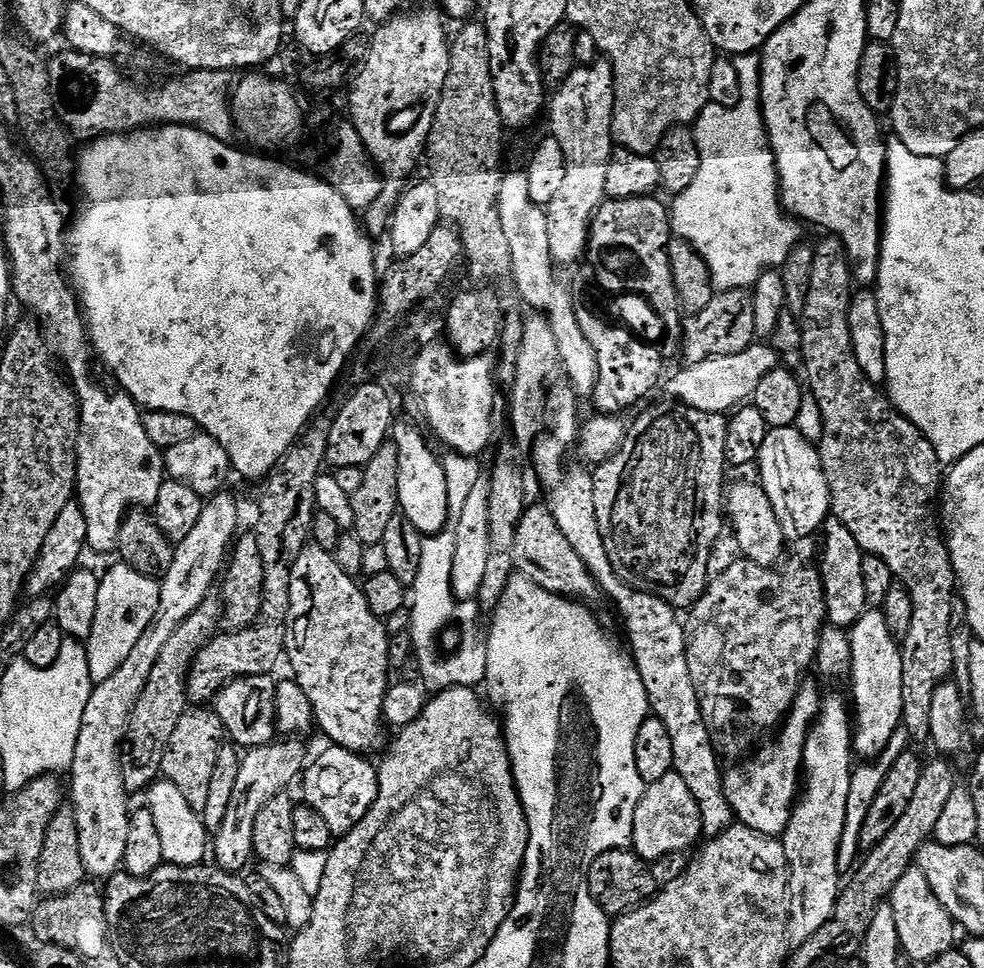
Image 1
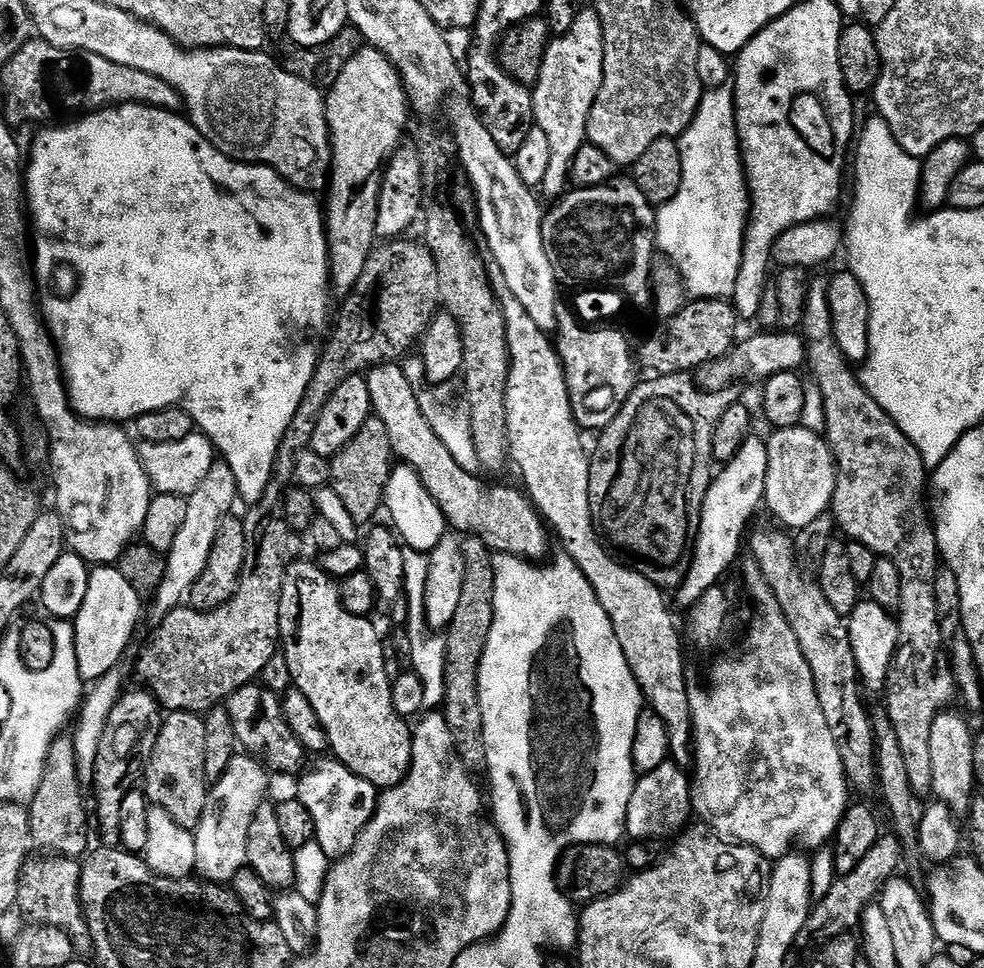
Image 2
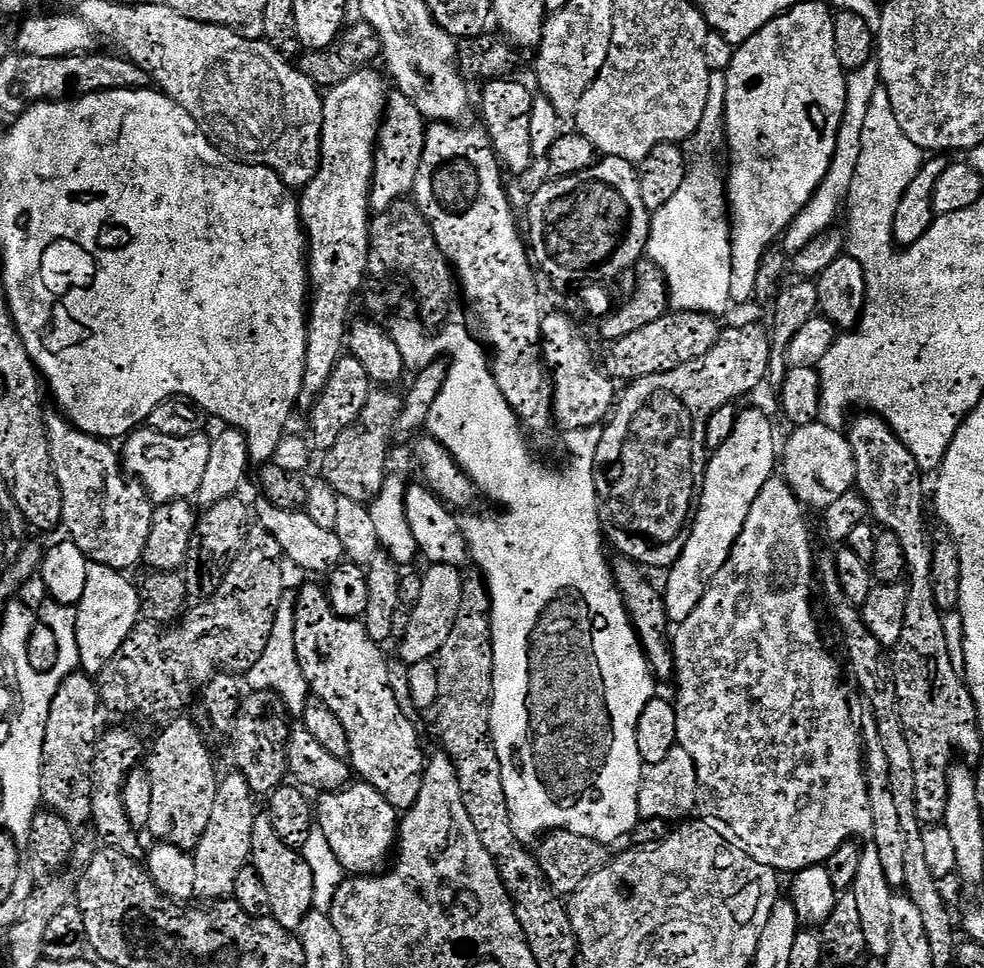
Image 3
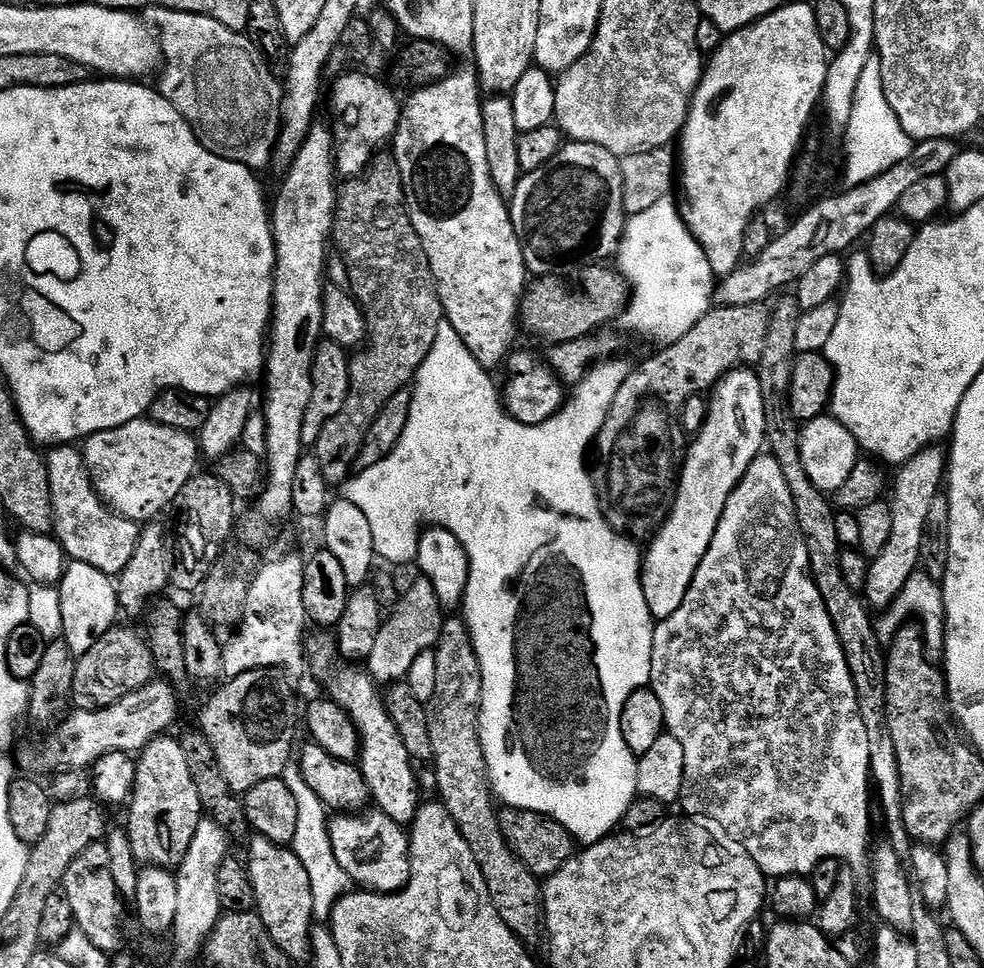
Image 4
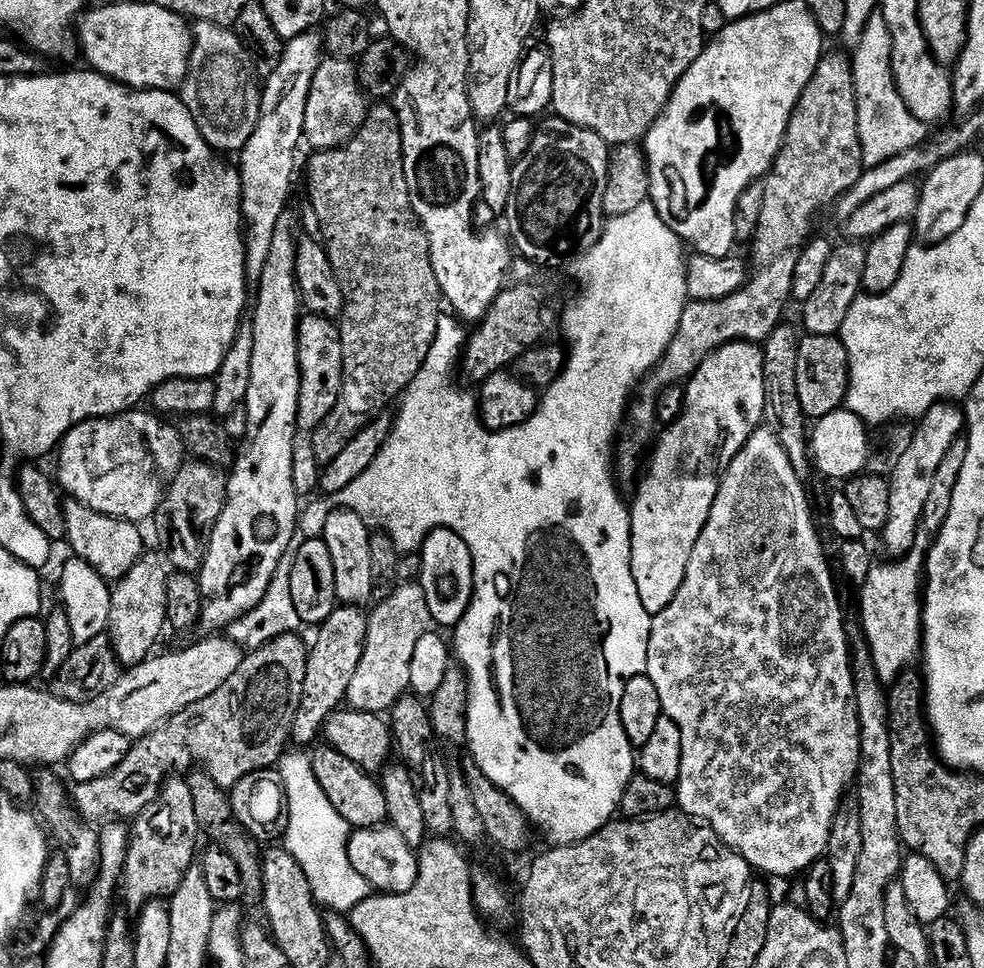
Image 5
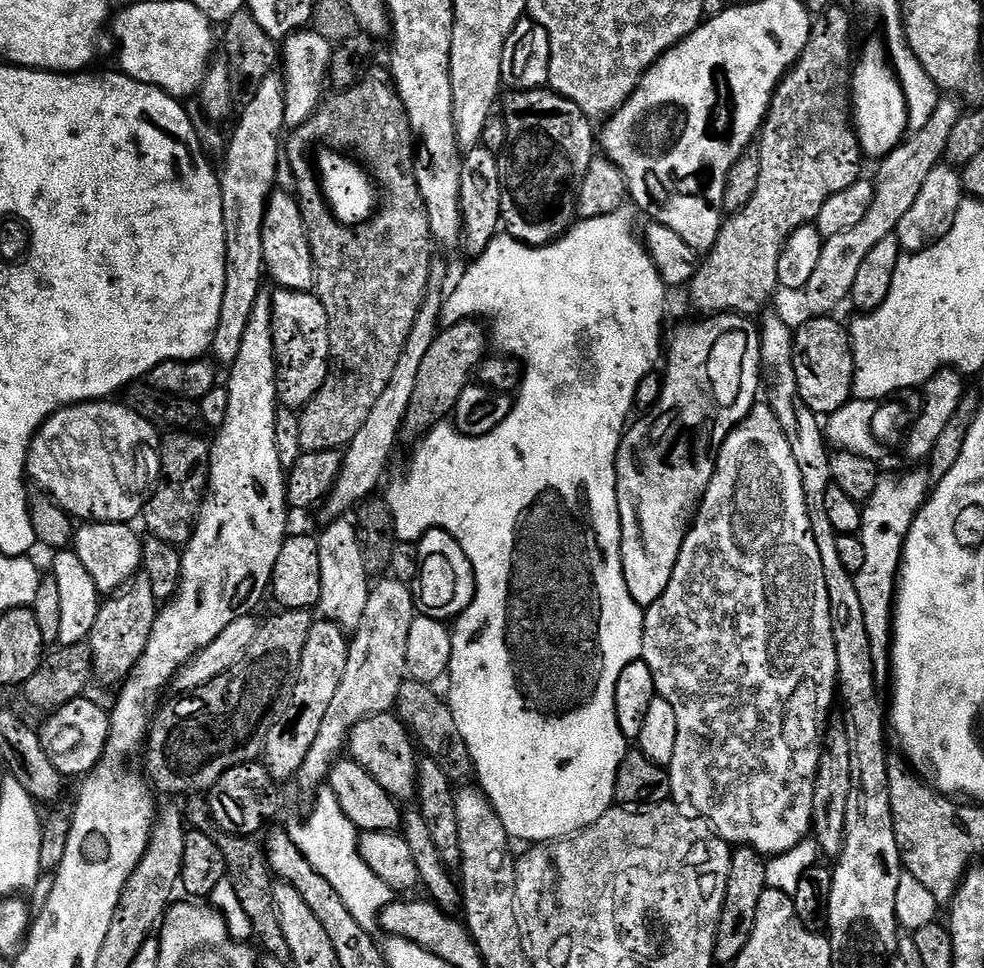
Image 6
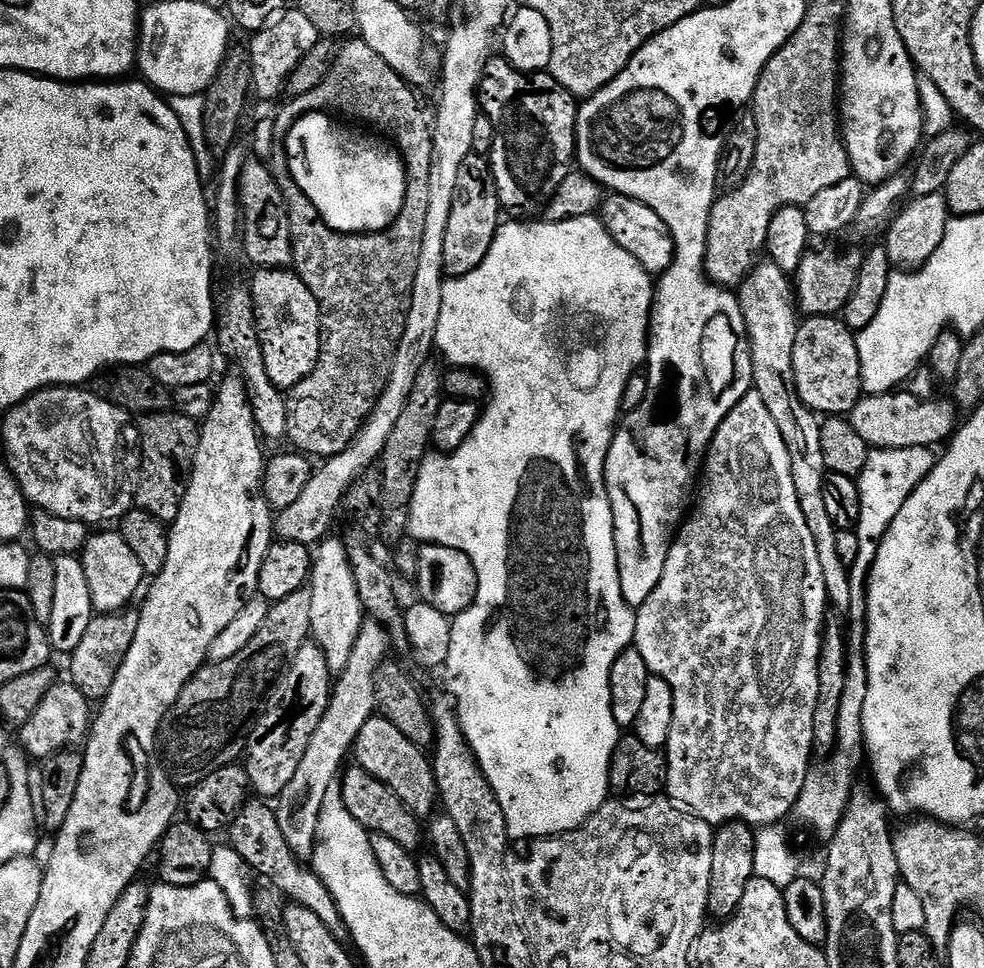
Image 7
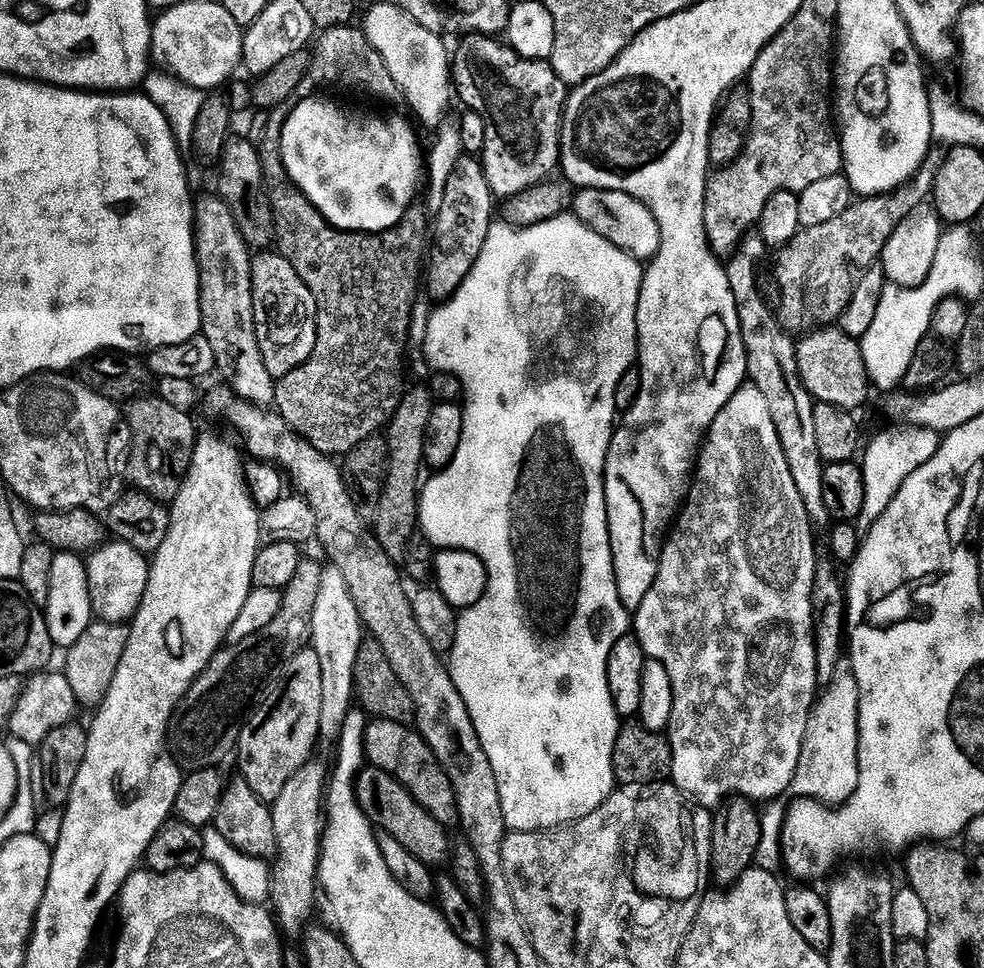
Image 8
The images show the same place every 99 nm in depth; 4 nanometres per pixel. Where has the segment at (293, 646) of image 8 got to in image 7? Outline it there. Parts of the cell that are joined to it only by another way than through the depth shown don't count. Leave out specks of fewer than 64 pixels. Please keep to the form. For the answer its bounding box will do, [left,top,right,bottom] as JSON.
[158,586,311,790]

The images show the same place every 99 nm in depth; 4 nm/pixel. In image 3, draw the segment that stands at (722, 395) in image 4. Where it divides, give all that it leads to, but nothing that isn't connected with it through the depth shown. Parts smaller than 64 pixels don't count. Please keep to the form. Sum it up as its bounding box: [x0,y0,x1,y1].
[662,411,773,622]

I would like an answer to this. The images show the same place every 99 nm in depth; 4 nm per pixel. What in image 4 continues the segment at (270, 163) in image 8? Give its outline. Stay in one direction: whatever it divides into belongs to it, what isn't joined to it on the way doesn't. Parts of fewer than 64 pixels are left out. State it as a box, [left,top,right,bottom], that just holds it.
[314,155,446,486]

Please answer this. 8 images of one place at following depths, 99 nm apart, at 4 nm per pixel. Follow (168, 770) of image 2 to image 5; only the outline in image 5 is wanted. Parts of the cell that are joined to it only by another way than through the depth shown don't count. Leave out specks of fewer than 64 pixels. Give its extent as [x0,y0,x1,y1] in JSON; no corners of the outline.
[122,779,201,914]

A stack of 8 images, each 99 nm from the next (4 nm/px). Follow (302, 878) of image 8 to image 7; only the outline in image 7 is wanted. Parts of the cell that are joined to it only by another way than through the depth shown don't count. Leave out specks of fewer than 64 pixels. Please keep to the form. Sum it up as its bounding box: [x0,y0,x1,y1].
[275,619,390,861]

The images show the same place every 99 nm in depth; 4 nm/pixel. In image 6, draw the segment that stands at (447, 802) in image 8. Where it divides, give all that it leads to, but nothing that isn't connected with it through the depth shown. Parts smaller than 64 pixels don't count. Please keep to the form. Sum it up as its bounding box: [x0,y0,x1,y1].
[347,713,418,802]

